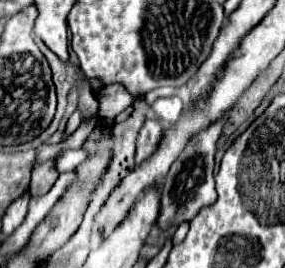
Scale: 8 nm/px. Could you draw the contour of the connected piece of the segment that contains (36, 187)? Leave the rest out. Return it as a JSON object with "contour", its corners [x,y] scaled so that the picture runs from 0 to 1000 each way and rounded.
{"contour":[[[189,586],[175,601],[154,601],[154,608],[140,608],[140,616],[119,623],[112,675],[105,675],[105,728],[154,728],[161,713],[175,713],[175,698],[204,668],[196,593],[204,586]]]}

